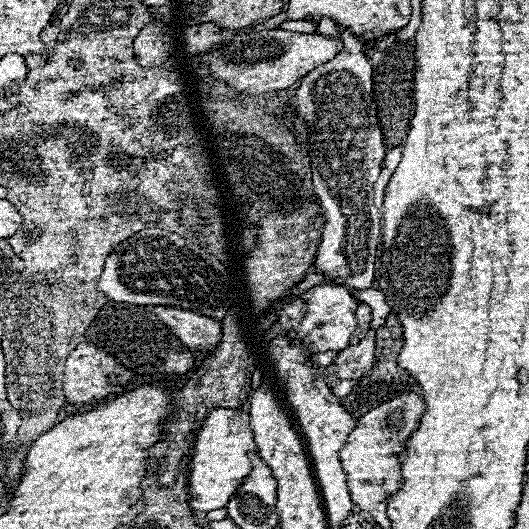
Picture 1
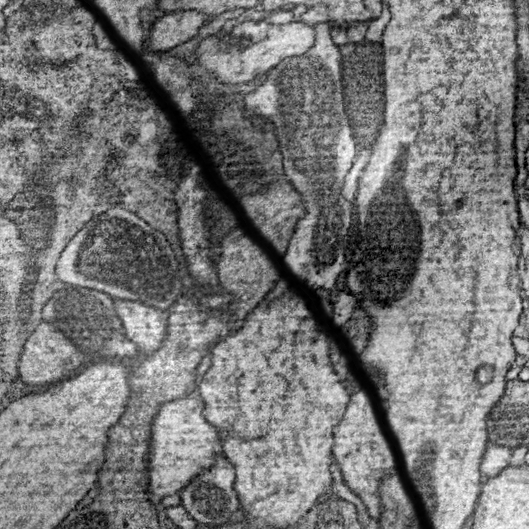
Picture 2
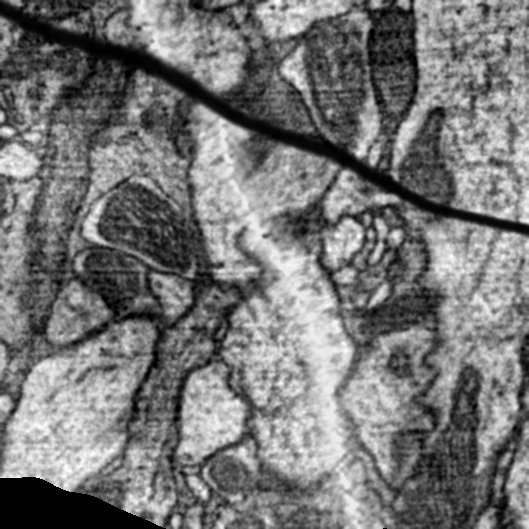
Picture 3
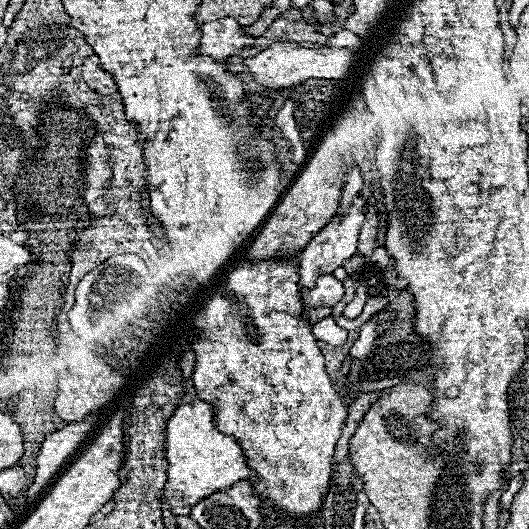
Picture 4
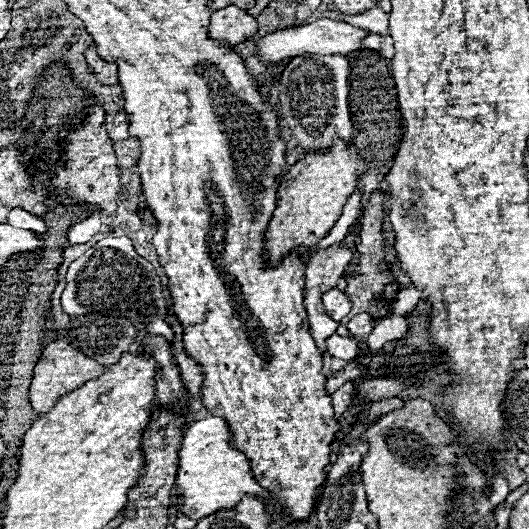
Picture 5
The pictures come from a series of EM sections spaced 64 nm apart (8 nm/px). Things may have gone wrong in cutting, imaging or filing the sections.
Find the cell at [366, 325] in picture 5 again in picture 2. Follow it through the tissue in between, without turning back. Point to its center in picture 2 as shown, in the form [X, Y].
[303, 94]

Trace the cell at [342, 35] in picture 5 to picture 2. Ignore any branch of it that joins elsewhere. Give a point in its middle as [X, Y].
[251, 49]

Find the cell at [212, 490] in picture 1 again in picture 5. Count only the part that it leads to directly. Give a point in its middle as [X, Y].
[213, 475]

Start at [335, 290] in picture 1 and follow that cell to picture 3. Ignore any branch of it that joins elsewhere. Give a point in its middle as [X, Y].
[342, 244]

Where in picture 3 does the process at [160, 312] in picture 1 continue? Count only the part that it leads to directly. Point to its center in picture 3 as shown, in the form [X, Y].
[176, 293]

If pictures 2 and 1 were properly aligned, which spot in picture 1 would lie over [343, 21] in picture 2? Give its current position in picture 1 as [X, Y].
[373, 27]

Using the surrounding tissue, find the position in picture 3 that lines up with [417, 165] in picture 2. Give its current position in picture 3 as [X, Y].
[449, 127]

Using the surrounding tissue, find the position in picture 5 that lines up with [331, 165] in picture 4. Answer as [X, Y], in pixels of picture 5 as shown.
[337, 183]

